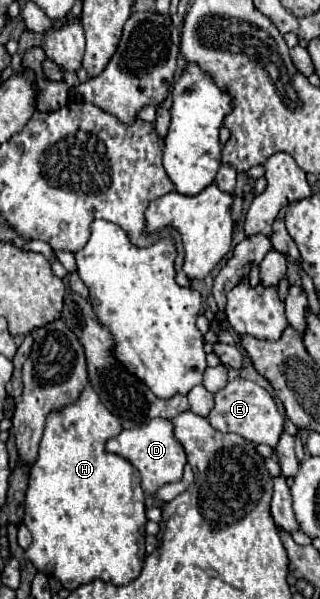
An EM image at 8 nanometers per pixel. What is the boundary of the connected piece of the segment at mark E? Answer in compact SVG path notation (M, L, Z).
M235 378L215 394L215 406L209 412L207 420L219 432L235 432L253 444L269 444L271 448L277 446L281 434L285 432L285 418L277 410L273 396L247 378Z

